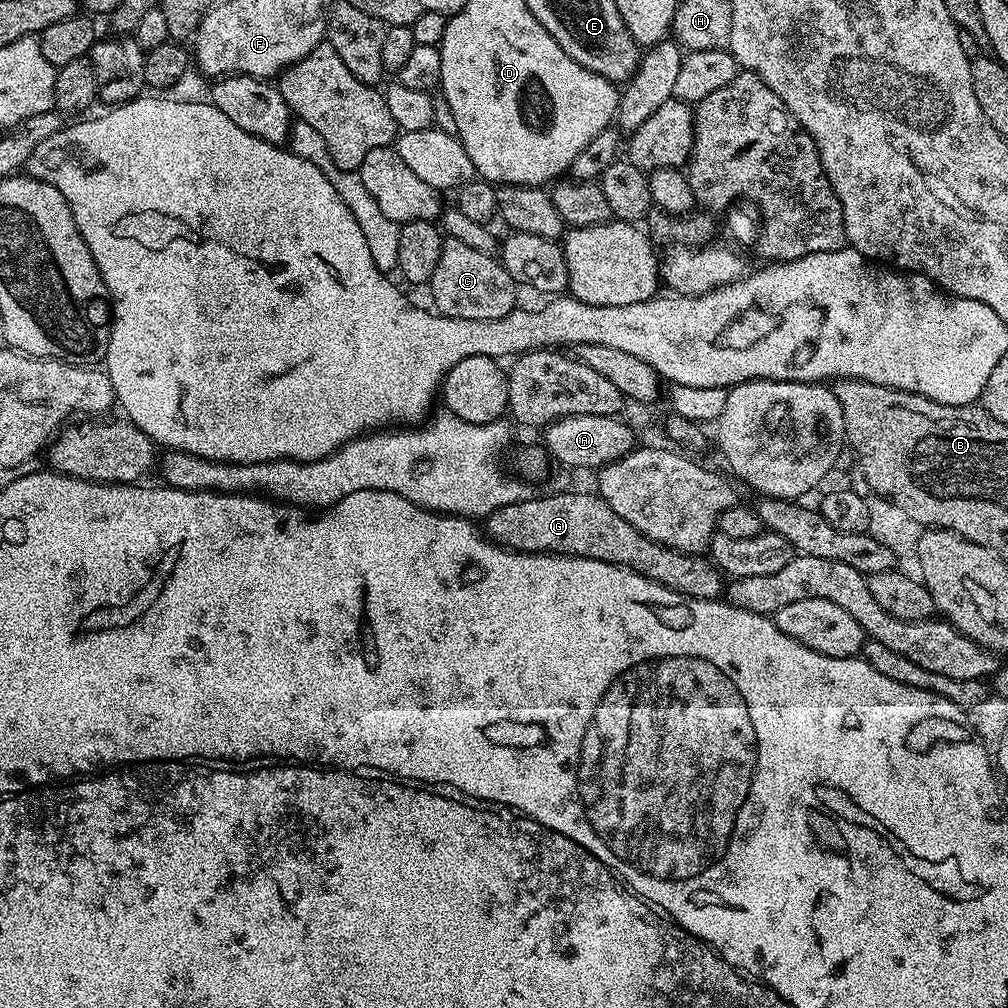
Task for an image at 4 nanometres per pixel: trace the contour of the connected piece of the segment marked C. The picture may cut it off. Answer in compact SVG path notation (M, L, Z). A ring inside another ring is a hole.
M451 238L445 239L438 267L430 281L435 311L441 316L466 318L467 320L489 320L502 318L517 307L518 285L495 255L473 250L470 246Z

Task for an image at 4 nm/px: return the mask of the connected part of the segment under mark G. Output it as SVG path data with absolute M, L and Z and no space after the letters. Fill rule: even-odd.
M595 491L556 492L541 500L529 498L502 510L494 510L483 521L489 540L514 552L581 556L617 564L634 570L662 586L696 600L714 600L725 591L726 580L711 559L700 554L679 552L662 546L646 534L634 530L626 518L618 518L614 510Z

